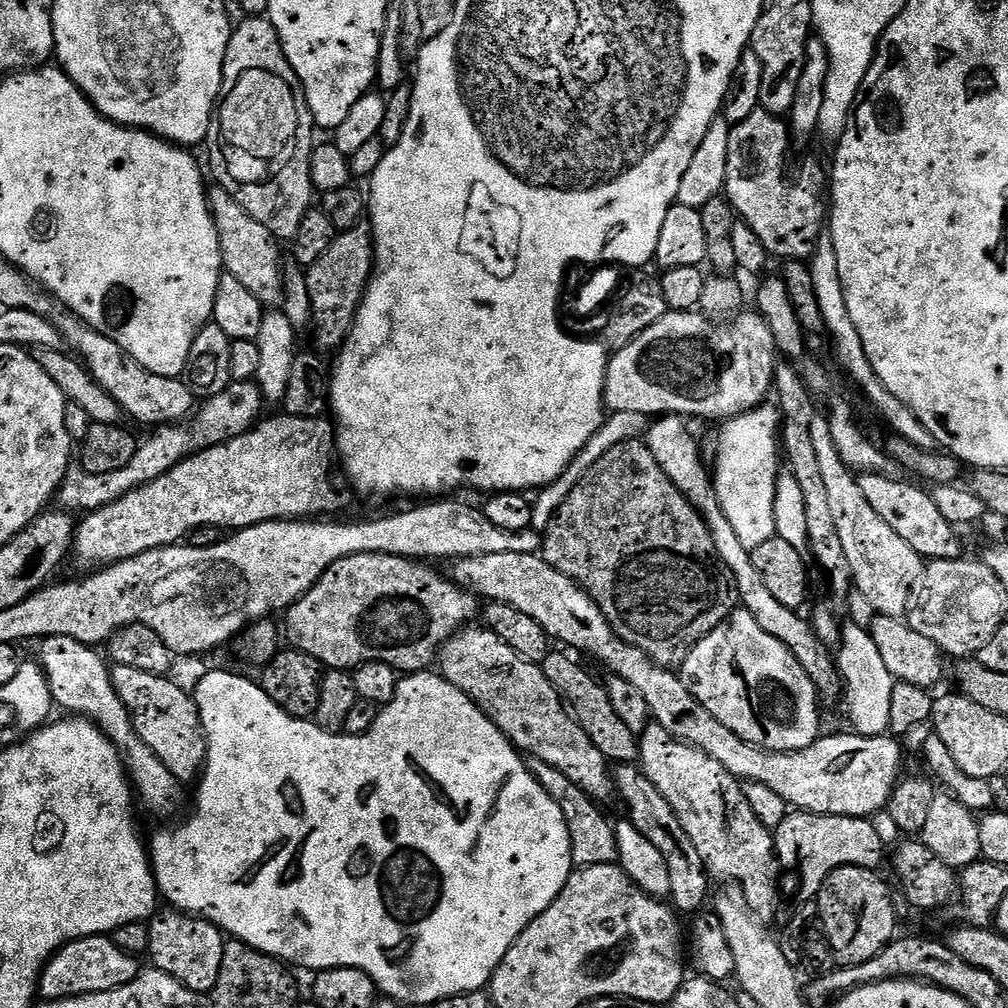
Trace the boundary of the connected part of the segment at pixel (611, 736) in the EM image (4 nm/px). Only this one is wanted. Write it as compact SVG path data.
M553 651L547 657L547 671L550 673L556 687L566 697L567 703L574 706L574 708L576 704L577 709L575 708L575 711L578 713L584 727L591 732L592 741L604 751L605 757L609 761L635 761L640 755L640 742L637 733L633 732L632 728L623 721L623 718L618 714L618 710L612 705L608 697L607 687L601 681L599 684L578 661L571 660L564 652L555 652Z

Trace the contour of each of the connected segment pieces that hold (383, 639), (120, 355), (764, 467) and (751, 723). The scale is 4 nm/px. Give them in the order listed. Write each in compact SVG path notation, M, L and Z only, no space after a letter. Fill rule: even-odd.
M354 554L342 558L338 562L334 562L334 566L330 566L330 570L322 576L322 578L307 592L301 600L296 601L291 608L287 609L288 616L288 632L292 635L292 640L297 649L306 654L310 654L314 658L318 658L324 665L332 670L355 670L361 664L369 664L375 660L384 660L388 664L393 664L404 674L425 671L429 667L428 664L432 659L437 659L438 653L443 649L444 645L461 631L465 626L471 625L472 620L479 610L481 601L468 588L461 586L455 579L447 580L444 576L439 576L435 572L433 565L428 562L418 560L408 560L405 556L391 556L390 554Z
M111 335L108 336L88 336L81 342L80 348L88 355L88 360L92 363L91 371L109 397L115 400L123 411L125 408L130 415L138 420L145 420L148 424L183 421L194 408L193 389L183 379L175 380L172 377L175 375L147 368L131 351L126 350L123 344Z
M761 406L750 412L741 412L739 416L731 417L728 426L720 434L720 453L714 464L714 483L716 496L720 500L724 513L734 526L740 540L749 546L759 546L777 535L778 521L776 518L776 488L778 475L776 467L782 462L782 412L779 407Z
M740 606L706 638L702 638L697 644L691 645L688 661L685 662L684 668L688 671L687 679L690 681L692 693L701 704L710 705L717 716L723 718L734 729L738 735L746 740L752 741L753 744L759 744L773 752L797 752L806 746L810 746L815 740L819 740L822 735L820 729L820 708L822 701L816 691L816 684L810 677L808 671L800 665L800 660L789 650L789 648L779 640L774 634L767 632L758 622L758 618L747 608Z

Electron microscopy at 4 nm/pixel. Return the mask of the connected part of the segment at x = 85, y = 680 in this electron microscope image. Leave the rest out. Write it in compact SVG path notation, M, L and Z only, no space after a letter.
M45 636L39 641L40 656L38 662L43 665L44 672L52 687L52 698L57 705L69 708L69 713L81 714L89 718L116 744L126 757L126 771L134 785L135 791L144 799L144 804L152 812L176 812L184 804L185 785L158 758L142 740L132 724L132 714L124 700L116 693L112 681L110 664L103 656L100 657L95 647L83 644L70 636Z

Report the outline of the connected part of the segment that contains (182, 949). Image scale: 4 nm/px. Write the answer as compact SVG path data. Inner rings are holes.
M167 910L150 920L150 946L147 955L159 971L181 980L188 988L201 994L211 993L222 974L226 936L211 920L179 910Z

